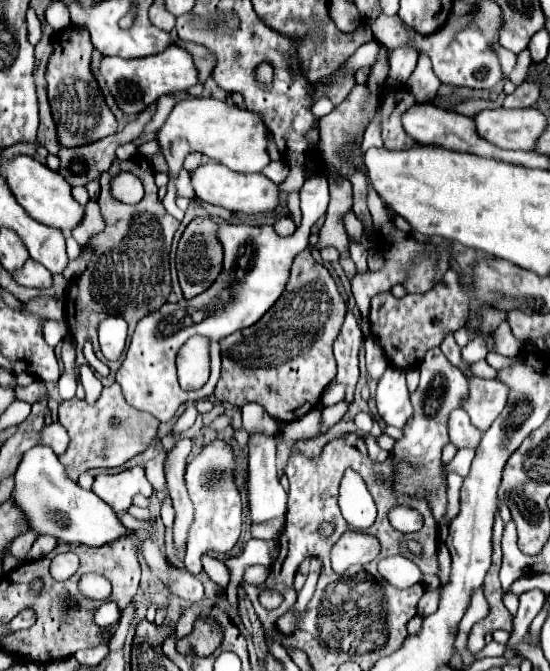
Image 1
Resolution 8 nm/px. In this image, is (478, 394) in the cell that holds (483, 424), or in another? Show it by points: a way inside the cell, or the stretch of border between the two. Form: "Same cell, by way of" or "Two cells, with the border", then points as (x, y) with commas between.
Same cell, by way of (484, 408)

